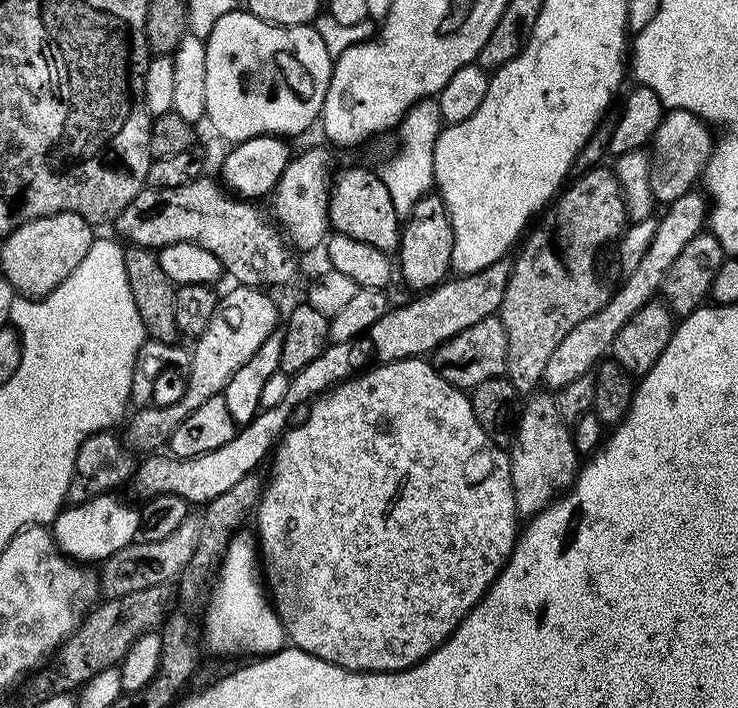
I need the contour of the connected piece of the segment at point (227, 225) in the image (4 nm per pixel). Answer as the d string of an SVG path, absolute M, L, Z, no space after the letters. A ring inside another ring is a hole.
M199 178L173 188L145 186L114 221L114 227L120 231L119 239L138 248L153 250L174 242L194 242L202 246L202 250L210 250L210 254L218 258L221 269L227 275L229 272L240 286L270 288L270 285L292 281L296 276L293 249L273 219L267 213L260 213L255 203L241 200L217 181L216 185L206 179Z

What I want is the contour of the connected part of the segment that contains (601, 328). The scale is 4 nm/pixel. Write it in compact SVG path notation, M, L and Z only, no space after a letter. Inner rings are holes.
M700 190L682 194L682 198L663 209L664 217L656 220L654 238L650 246L646 246L642 262L638 262L637 268L619 281L620 289L609 295L602 311L590 314L590 318L582 318L582 322L578 322L578 326L574 326L574 330L570 330L570 334L566 334L566 338L562 338L562 342L558 342L557 348L550 354L542 381L545 389L564 390L568 383L591 373L594 369L592 367L603 356L607 357L611 353L614 338L618 338L618 330L622 330L622 326L626 326L626 322L630 322L630 318L634 318L634 314L638 314L638 310L642 310L642 306L650 303L661 291L670 266L678 262L678 254L684 249L686 242L690 242L690 238L694 238L705 227L709 211L709 201Z

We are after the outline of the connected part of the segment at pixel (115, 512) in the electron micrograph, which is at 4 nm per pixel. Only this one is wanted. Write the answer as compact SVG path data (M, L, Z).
M116 494L95 496L81 504L68 504L60 509L60 513L50 525L50 531L56 540L56 545L69 560L103 562L137 539L142 528L141 509L127 504L124 500L119 500L118 497L119 495Z

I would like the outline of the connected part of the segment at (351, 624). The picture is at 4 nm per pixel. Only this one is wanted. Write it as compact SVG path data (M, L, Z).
M424 358L395 360L389 364L380 362L375 366L369 367L367 370L359 373L355 378L349 378L343 383L328 389L327 392L316 396L307 409L307 411L309 410L308 421L305 424L298 425L297 428L295 426L289 427L280 437L270 456L270 463L272 462L272 477L267 477L266 483L263 485L263 492L260 496L260 503L254 509L254 519L256 518L257 528L255 528L255 531L258 533L258 552L262 557L262 572L266 577L267 587L270 589L271 599L274 601L276 613L284 627L285 637L295 647L302 649L303 652L309 652L312 656L322 658L334 666L342 666L351 672L401 672L402 670L412 668L414 665L419 664L435 648L445 644L449 636L451 636L452 631L463 622L464 615L480 601L480 597L495 582L497 572L504 567L504 561L507 560L509 552L512 551L518 539L518 524L516 528L518 513L516 511L516 499L514 498L514 486L512 485L512 461L509 453L505 449L499 448L493 440L489 440L488 436L482 430L482 426L478 426L478 418L474 418L474 410L472 409L469 393L455 388L450 382L446 382L446 378L438 375L431 363Z

